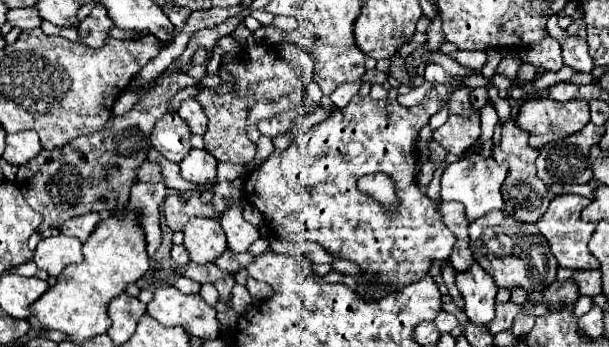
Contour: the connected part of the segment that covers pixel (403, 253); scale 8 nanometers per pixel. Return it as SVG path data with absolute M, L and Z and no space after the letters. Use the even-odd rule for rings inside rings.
M427 90L425 98L413 108L405 108L391 98L383 102L355 94L345 108L329 114L327 120L301 134L293 146L273 152L265 164L253 170L243 182L247 202L265 214L267 226L277 238L317 242L329 254L355 262L361 268L357 280L361 300L381 300L383 296L371 296L365 286L371 282L409 286L427 276L433 260L449 258L456 242L454 233L443 223L437 204L421 194L415 182L415 142L419 130L441 106L437 90ZM373 172L383 172L393 178L399 200L395 212L385 212L371 196L359 192L357 180Z

